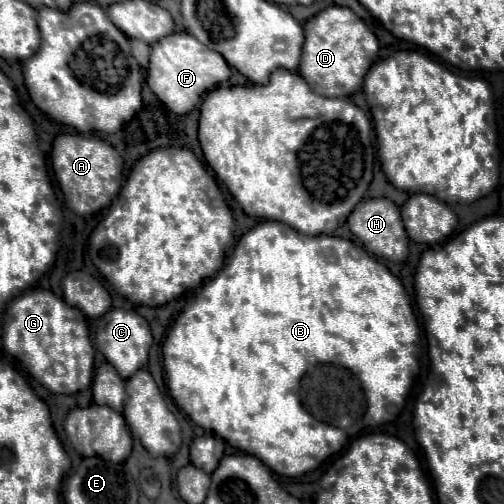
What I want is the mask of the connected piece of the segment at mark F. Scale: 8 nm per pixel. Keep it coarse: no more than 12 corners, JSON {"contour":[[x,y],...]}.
{"contour":[[175,32],[151,50],[147,84],[189,114],[231,76],[219,52]]}

